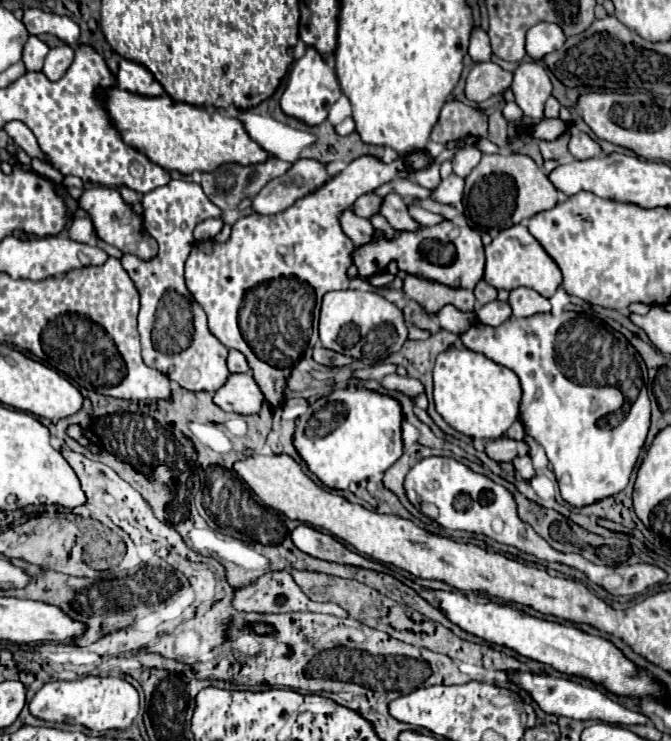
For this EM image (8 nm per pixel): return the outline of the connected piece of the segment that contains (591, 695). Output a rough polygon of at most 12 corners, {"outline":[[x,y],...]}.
{"outline":[[506,671],[542,711],[570,719],[644,725],[596,687]]}

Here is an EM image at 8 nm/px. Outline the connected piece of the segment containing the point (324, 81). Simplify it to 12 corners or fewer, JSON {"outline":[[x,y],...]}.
{"outline":[[308,47],[280,107],[316,127],[342,95],[334,69]]}

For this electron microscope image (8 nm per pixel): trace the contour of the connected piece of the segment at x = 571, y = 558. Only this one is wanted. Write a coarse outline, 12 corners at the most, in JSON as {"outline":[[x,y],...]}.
{"outline":[[428,457],[406,499],[444,529],[486,535],[582,571],[610,593],[614,569],[554,551],[502,485]]}

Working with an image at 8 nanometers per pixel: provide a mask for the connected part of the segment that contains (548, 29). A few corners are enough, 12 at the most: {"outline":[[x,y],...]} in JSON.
{"outline":[[554,23],[526,33],[526,55],[542,61],[566,35]]}

